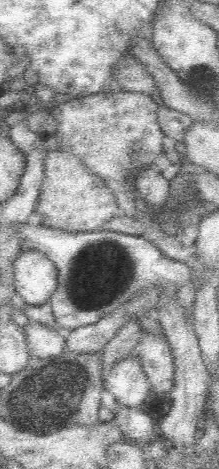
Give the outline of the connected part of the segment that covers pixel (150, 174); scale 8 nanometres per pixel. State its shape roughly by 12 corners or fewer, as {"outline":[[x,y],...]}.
{"outline":[[147,167],[137,175],[137,191],[151,207],[171,201],[165,173]]}

